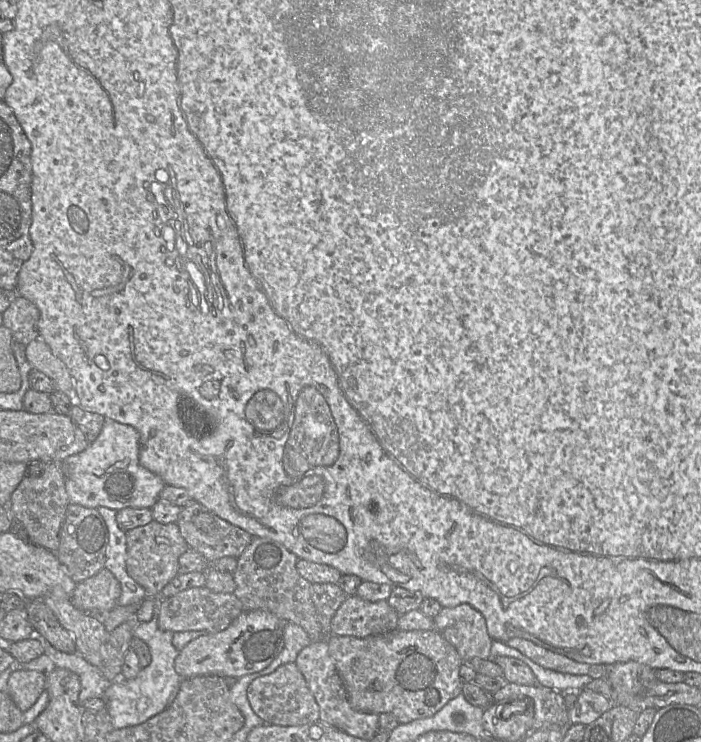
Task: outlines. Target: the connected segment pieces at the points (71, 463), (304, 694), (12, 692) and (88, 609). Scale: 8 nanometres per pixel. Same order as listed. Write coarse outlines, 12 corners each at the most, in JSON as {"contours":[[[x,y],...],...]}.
{"contours":[[[105,419],[61,462],[69,504],[149,508],[164,481],[140,436]],[[295,662],[253,680],[247,698],[265,724],[319,721]],[[12,668],[7,693],[22,712],[44,690],[46,674]],[[103,568],[76,585],[75,608],[96,617],[118,605],[119,581]]]}

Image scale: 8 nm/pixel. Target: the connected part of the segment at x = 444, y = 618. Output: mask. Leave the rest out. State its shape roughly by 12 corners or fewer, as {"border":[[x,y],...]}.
{"border":[[466,603],[442,607],[434,629],[463,662],[490,658],[484,616]]}

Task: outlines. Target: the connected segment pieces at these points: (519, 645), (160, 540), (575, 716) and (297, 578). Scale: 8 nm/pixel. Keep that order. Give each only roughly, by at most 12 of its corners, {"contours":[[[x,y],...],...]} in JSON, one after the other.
{"contours":[[[525,638],[505,643],[539,666],[561,673],[606,678],[612,664],[586,664]],[[176,523],[126,532],[126,571],[158,597],[189,548]],[[584,688],[569,722],[589,725],[608,711],[611,701]],[[253,537],[237,558],[234,595],[302,627],[322,626],[311,583],[282,544]]]}

